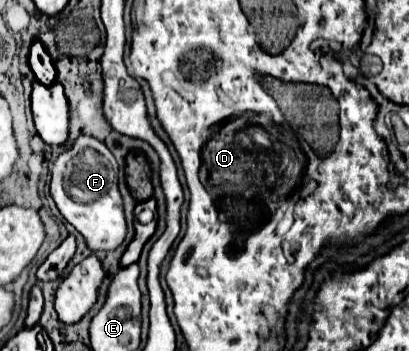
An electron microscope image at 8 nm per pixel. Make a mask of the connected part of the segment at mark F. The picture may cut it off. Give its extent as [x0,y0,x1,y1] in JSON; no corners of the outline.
[50,136,126,252]

